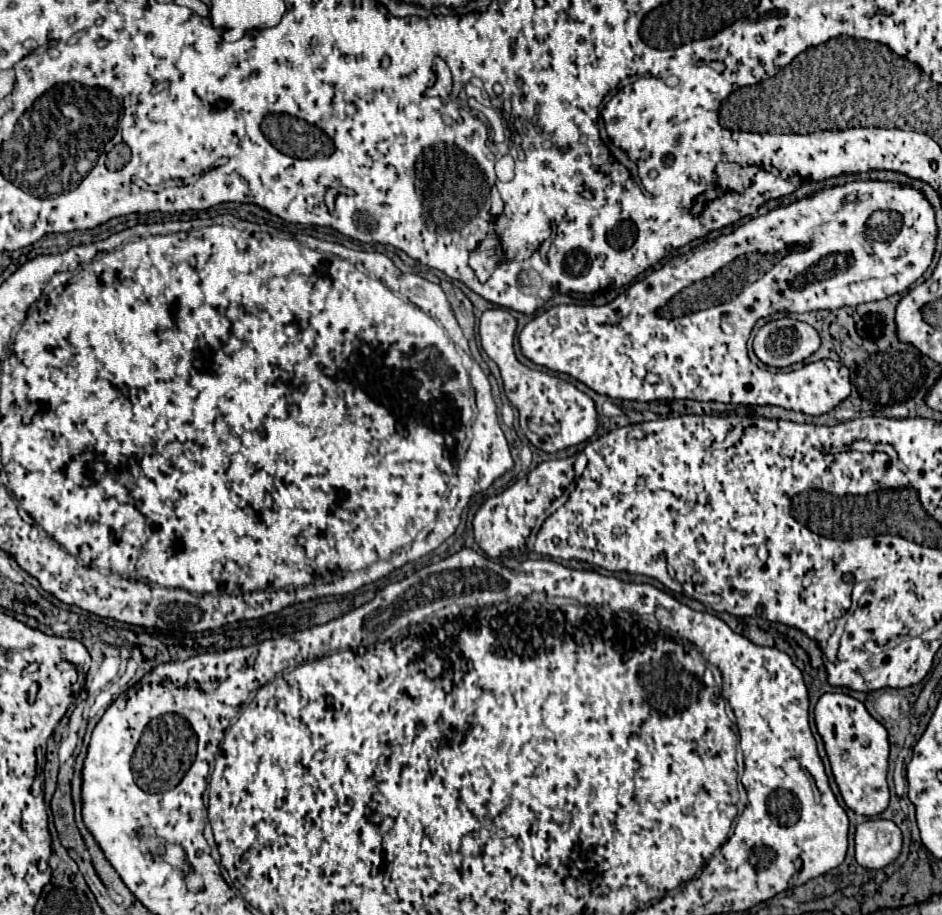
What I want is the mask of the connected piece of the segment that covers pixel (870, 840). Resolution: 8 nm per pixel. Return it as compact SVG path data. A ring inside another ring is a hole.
M868 819L856 829L856 861L864 869L880 871L898 859L902 831L894 821Z

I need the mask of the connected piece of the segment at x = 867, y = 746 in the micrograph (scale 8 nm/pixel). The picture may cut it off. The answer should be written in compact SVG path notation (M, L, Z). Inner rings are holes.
M824 693L814 707L814 719L844 803L858 815L880 815L890 801L886 785L890 743L884 725L866 711L862 701L846 693Z

